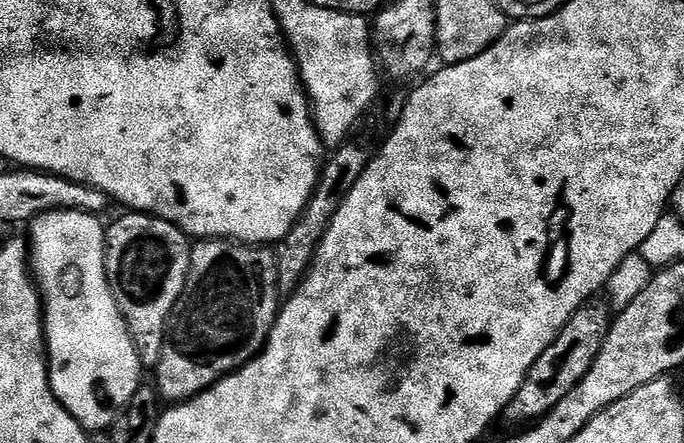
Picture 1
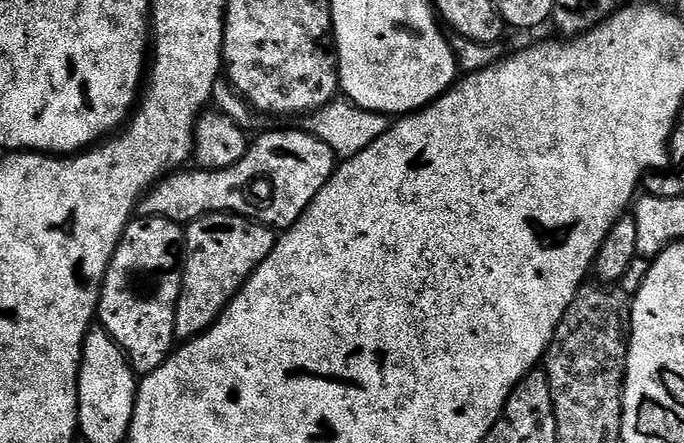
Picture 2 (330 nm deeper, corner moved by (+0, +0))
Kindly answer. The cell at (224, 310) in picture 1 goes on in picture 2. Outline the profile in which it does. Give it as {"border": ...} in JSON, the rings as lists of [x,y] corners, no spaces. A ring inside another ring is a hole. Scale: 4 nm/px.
{"border":[[[215,212],[187,225],[182,249],[180,297],[174,314],[177,341],[200,336],[222,315],[225,306],[238,295],[253,270],[270,255],[277,239],[277,233],[265,224],[230,212]]]}

